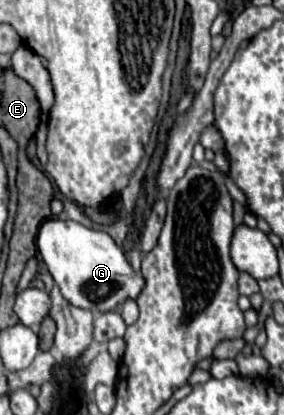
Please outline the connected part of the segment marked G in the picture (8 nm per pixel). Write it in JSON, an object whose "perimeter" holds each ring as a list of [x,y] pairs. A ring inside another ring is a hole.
{"perimeter":[[[50,218],[38,230],[38,252],[44,258],[62,296],[78,308],[92,312],[118,310],[128,298],[136,300],[144,290],[144,276],[132,268],[124,250],[108,232],[86,228],[72,220]]]}

